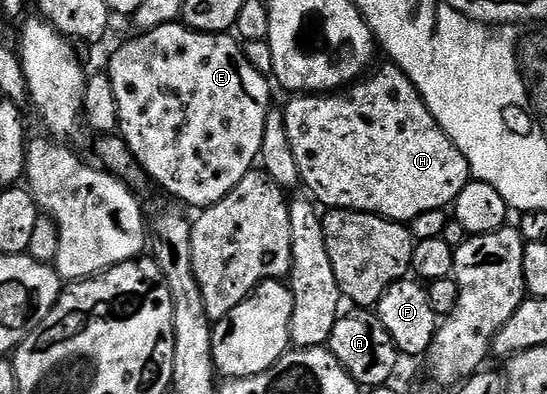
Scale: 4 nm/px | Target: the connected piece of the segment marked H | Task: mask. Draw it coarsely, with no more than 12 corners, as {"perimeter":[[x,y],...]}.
{"perimeter":[[395,63],[283,108],[325,208],[411,224],[466,157]]}

